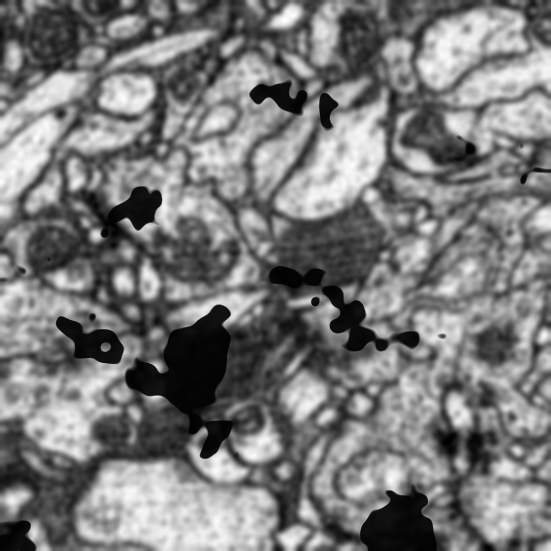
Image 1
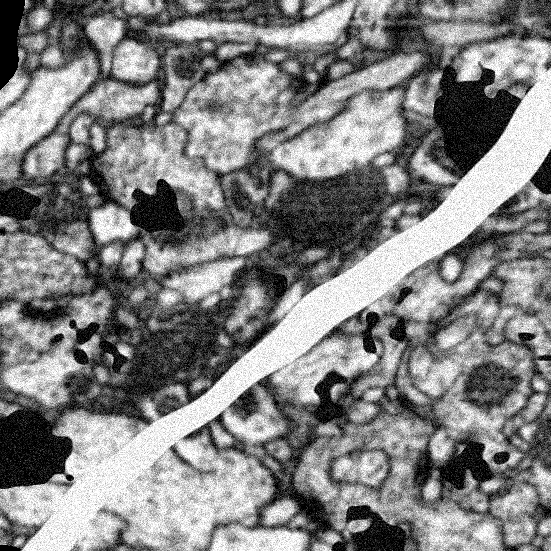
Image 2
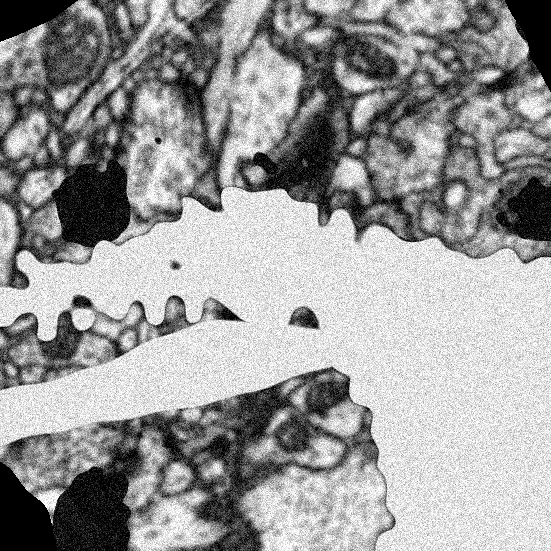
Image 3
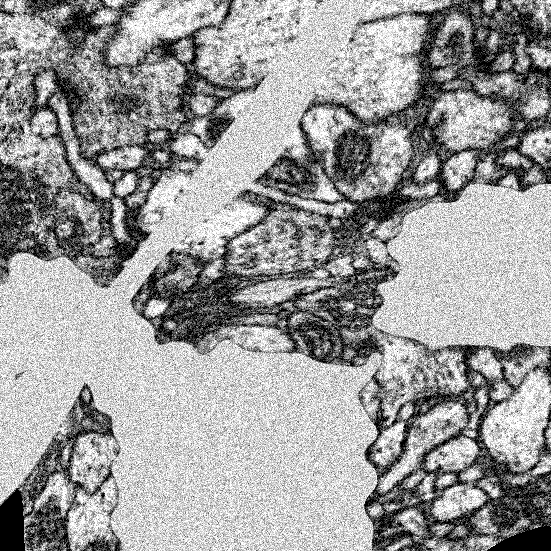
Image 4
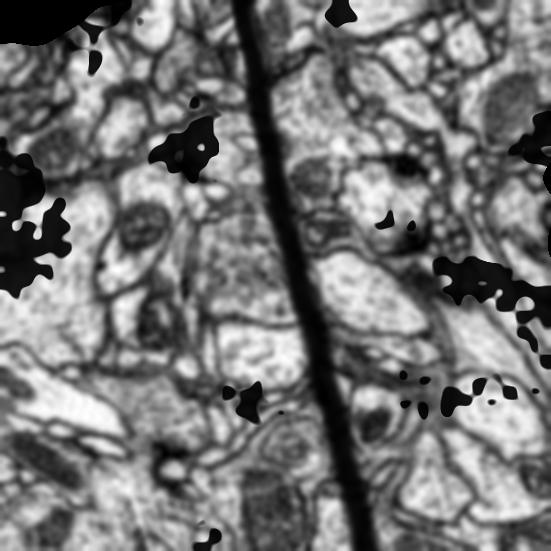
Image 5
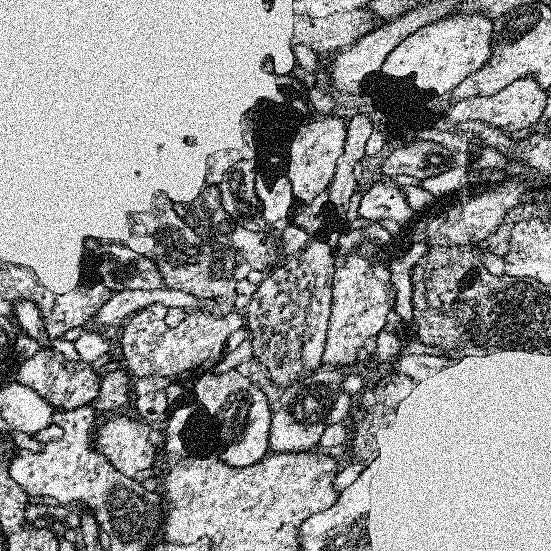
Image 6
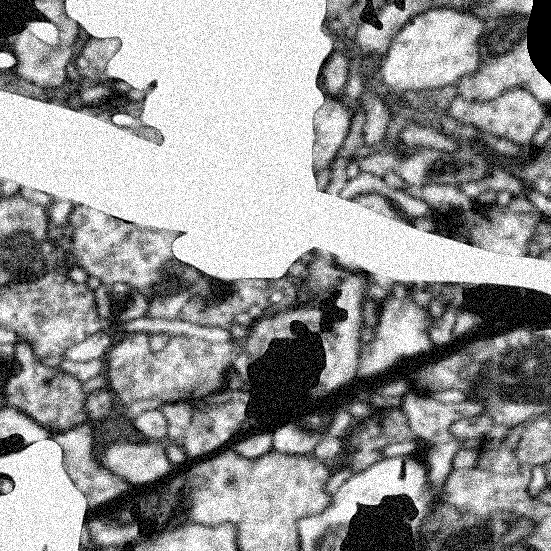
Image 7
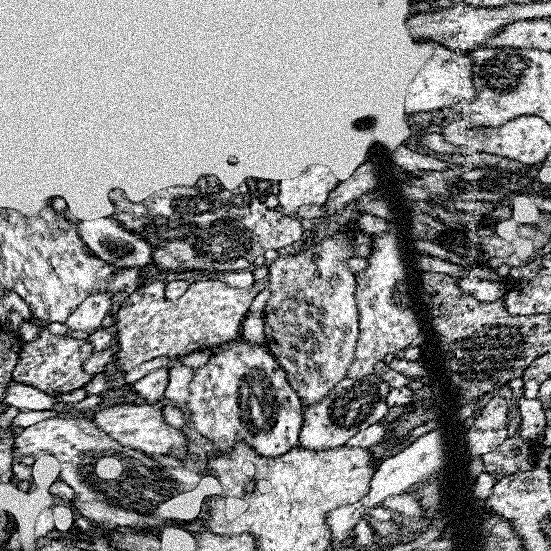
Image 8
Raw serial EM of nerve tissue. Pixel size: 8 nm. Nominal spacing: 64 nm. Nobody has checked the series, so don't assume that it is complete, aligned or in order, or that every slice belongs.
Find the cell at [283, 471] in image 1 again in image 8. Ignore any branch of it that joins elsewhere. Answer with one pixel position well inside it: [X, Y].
[374, 435]

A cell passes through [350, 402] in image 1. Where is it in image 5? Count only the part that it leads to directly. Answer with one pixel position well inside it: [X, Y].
[221, 436]

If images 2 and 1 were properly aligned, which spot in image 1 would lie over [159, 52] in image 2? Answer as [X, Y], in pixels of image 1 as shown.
[155, 72]

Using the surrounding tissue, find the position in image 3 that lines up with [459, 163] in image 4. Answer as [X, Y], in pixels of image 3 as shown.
[173, 484]

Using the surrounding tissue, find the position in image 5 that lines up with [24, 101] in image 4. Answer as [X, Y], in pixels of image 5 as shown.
[184, 500]

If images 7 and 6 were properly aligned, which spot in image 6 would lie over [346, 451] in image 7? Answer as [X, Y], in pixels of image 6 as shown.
[361, 433]

